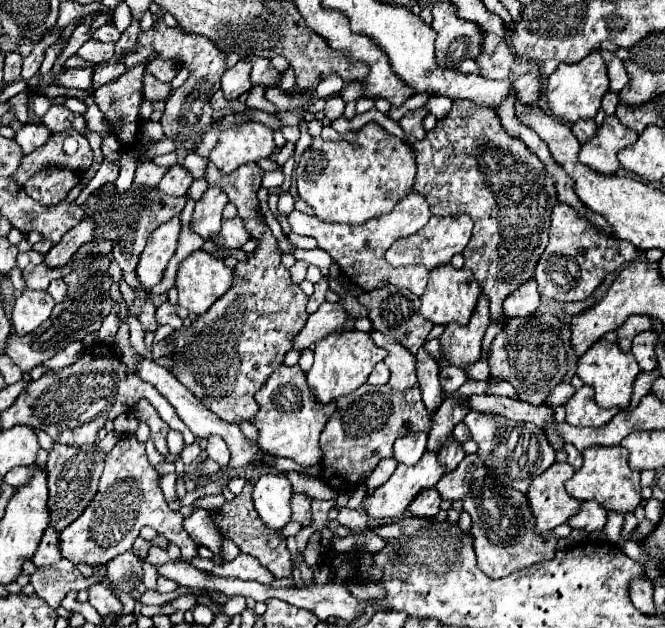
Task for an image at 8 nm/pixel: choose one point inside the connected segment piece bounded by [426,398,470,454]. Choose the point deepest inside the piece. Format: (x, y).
(448, 415)

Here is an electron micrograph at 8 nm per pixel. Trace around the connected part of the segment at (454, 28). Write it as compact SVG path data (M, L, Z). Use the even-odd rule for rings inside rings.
M436 2L432 8L432 30L436 32L436 64L456 70L460 62L480 54L482 30L474 22L456 18L450 2Z

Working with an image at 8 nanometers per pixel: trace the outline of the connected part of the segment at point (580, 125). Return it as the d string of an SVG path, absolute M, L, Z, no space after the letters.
M594 120L592 122L576 122L572 126L572 132L574 132L574 136L578 138L580 144L586 144L588 140L592 140L596 136L596 130L598 130L598 126L596 126Z

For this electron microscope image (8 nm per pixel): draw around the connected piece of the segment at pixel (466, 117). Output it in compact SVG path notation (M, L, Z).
M468 100L454 102L452 112L444 120L438 120L438 126L426 132L424 140L414 142L414 152L416 152L418 172L412 188L424 194L424 198L428 198L432 214L438 216L468 214L474 220L472 240L462 252L466 260L464 268L472 270L484 294L488 294L492 320L496 320L498 314L502 314L504 298L534 276L534 266L548 244L548 222L552 206L558 204L556 188L552 186L552 180L544 172L542 162L524 146L524 142L506 136L502 132L500 120L496 118L496 114L492 114L490 108L482 108Z

